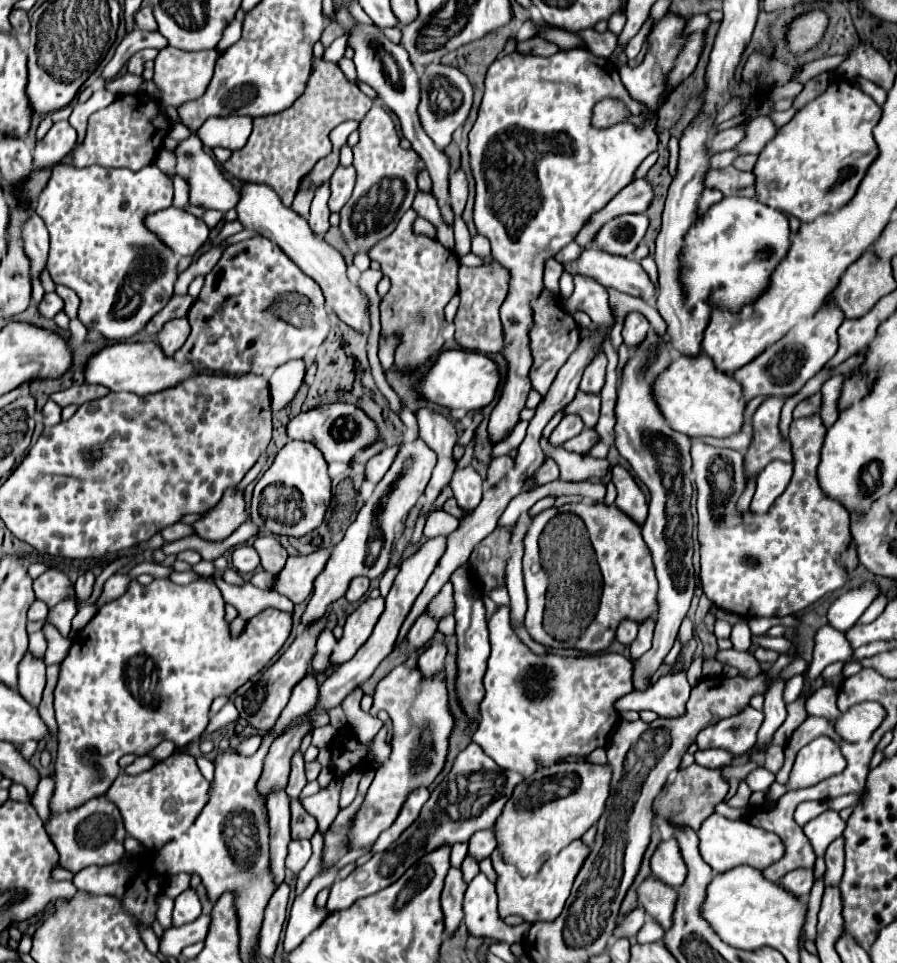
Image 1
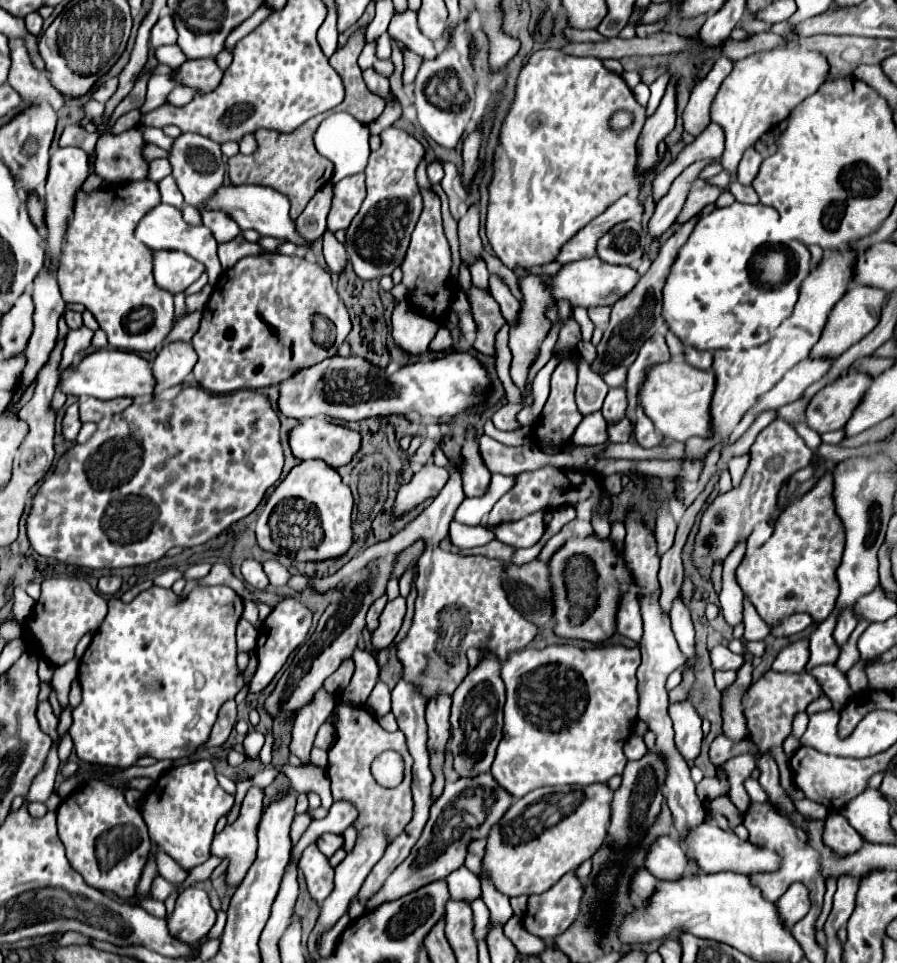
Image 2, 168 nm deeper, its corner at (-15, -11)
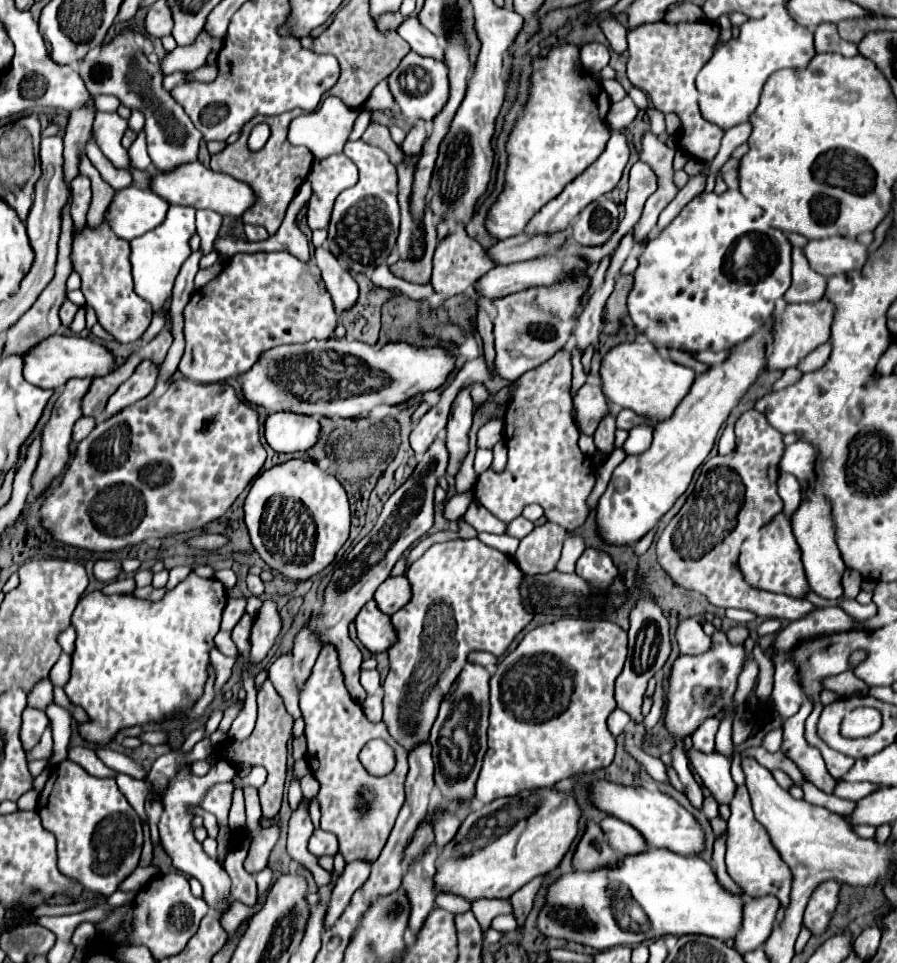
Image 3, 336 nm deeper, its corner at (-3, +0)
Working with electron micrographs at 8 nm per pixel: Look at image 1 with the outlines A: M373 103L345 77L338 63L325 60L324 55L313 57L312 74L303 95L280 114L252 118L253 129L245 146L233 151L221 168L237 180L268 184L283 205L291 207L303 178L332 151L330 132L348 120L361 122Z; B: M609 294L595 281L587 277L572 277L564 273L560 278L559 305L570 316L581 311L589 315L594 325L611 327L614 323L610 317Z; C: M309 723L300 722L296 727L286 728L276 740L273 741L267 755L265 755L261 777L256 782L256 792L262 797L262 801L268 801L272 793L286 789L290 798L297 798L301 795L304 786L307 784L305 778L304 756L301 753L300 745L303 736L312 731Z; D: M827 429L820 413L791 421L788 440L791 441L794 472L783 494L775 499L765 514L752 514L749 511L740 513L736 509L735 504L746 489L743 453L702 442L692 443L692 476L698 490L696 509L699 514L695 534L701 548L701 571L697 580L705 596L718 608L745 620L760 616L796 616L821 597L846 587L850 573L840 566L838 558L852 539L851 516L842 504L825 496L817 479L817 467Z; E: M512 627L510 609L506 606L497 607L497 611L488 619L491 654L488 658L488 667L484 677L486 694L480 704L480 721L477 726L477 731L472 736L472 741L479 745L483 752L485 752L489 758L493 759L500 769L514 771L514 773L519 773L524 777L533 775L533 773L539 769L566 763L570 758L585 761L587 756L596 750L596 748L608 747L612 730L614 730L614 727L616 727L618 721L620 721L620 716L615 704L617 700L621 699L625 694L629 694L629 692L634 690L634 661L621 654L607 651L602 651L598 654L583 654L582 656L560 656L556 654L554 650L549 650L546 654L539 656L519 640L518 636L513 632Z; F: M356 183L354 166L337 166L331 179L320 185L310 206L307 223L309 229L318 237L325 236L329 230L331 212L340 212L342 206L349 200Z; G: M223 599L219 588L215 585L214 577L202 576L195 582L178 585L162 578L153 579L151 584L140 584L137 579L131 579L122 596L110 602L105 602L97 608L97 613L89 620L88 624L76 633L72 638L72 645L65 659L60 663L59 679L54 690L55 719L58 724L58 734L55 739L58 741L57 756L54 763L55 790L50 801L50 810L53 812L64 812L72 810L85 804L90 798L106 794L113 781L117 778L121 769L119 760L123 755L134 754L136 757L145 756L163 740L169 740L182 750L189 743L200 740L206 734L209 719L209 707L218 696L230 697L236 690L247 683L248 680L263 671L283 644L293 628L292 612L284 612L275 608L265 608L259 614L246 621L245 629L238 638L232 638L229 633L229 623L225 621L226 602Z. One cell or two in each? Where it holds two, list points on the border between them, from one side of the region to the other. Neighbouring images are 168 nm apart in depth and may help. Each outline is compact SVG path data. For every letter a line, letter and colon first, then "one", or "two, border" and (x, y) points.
A: one
B: two, border (574, 277), (573, 291), (559, 301)
C: two, border (299, 749), (290, 758), (286, 788)
D: one
E: one
F: two, border (327, 182), (329, 190), (327, 207), (330, 212)
G: one

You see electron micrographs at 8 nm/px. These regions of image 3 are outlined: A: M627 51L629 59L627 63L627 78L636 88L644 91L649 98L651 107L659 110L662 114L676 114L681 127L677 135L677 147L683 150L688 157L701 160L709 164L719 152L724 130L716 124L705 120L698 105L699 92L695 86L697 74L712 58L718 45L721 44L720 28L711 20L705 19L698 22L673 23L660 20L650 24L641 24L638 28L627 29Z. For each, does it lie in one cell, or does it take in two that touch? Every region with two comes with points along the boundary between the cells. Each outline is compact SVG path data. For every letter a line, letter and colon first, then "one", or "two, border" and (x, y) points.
A: one

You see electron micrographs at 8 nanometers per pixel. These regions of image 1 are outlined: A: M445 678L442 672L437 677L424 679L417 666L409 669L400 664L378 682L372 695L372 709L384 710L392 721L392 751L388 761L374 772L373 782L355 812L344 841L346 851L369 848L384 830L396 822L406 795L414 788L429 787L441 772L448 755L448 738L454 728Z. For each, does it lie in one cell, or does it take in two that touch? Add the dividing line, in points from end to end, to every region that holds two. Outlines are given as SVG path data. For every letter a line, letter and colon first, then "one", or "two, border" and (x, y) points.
A: one

